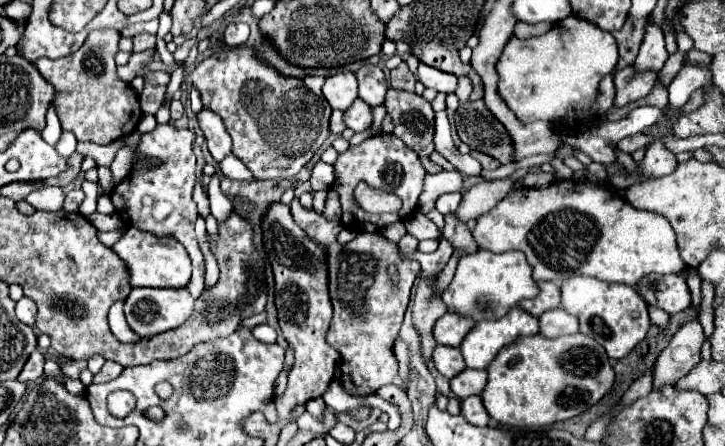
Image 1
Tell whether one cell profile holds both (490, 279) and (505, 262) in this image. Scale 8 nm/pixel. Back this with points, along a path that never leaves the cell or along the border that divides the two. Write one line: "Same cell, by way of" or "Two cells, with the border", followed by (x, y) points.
Same cell, by way of (492, 274)

